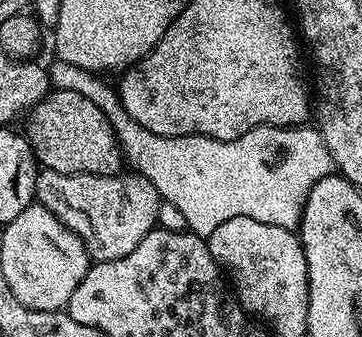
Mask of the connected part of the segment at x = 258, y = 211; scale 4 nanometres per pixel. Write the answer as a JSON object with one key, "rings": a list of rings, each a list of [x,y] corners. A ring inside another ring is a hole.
{"rings":[[[69,63],[53,64],[47,68],[51,86],[57,91],[82,93],[106,113],[127,162],[133,163],[133,168],[158,189],[161,200],[184,218],[183,226],[205,241],[230,217],[250,217],[266,225],[299,228],[308,194],[318,181],[333,174],[330,149],[326,149],[315,126],[255,127],[237,139],[211,139],[205,135],[162,137],[138,125],[121,105],[117,88],[103,83],[99,74]]]}

